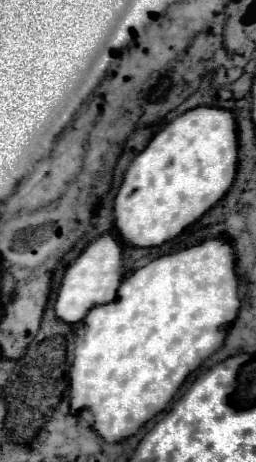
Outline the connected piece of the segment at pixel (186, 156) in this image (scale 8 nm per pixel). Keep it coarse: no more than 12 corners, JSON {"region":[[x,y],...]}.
{"region":[[199,106],[131,162],[121,240],[161,246],[237,168],[233,114]]}

